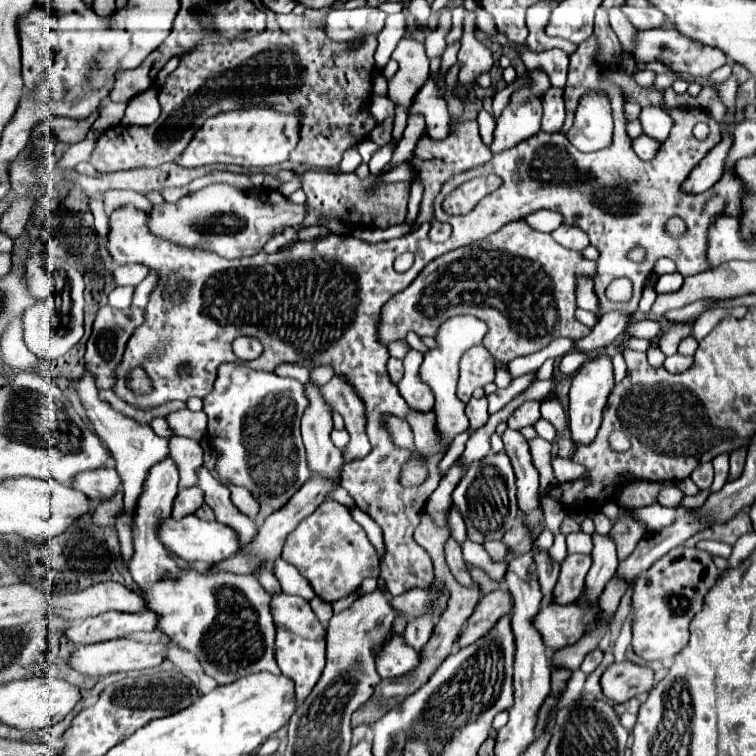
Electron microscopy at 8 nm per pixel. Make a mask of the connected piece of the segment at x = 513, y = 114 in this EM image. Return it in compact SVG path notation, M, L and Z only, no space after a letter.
M529 71L531 85L521 87L513 93L511 103L503 111L501 119L497 121L499 127L495 127L491 153L497 155L501 151L507 151L527 137L541 131L541 105L539 97L551 87L545 73L531 73Z

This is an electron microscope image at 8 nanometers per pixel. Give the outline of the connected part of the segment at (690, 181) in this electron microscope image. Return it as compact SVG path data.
M723 131L721 143L717 147L713 147L709 151L709 155L701 161L701 165L697 165L691 171L691 175L683 181L683 185L681 185L683 193L691 193L691 195L703 193L703 191L707 191L709 187L713 187L721 179L723 157L727 155L727 149L731 147L731 141L733 141L733 135L727 133L727 131Z

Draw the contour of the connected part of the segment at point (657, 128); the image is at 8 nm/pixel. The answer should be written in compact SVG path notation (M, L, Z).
M643 107L641 115L639 115L641 127L645 135L655 137L659 143L663 143L671 131L671 117L661 109L661 107Z

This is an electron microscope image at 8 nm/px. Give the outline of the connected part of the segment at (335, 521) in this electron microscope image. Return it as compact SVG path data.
M325 497L325 501L297 525L295 533L287 537L281 557L295 565L309 581L315 595L327 603L347 597L359 589L363 579L379 575L379 557L367 533L351 517L351 511L331 497Z

